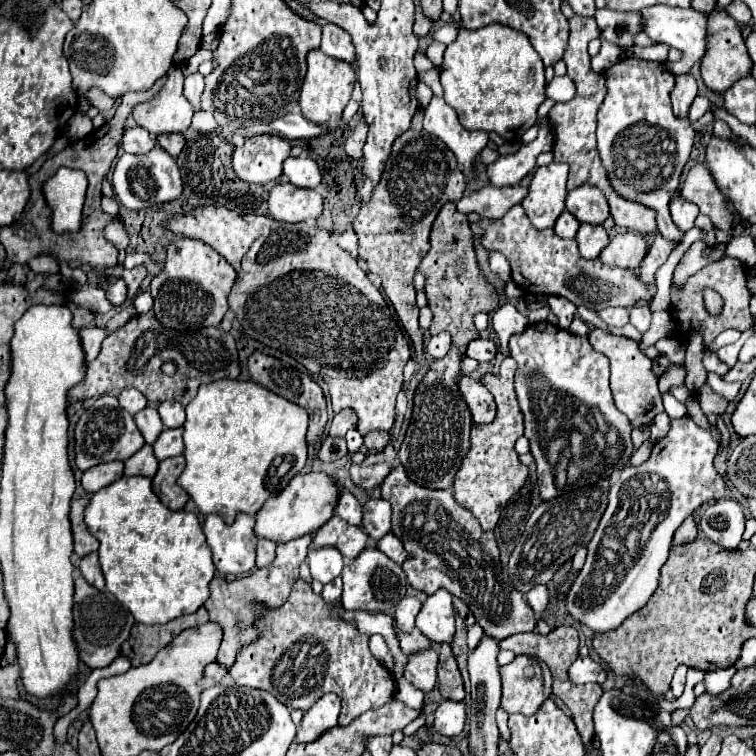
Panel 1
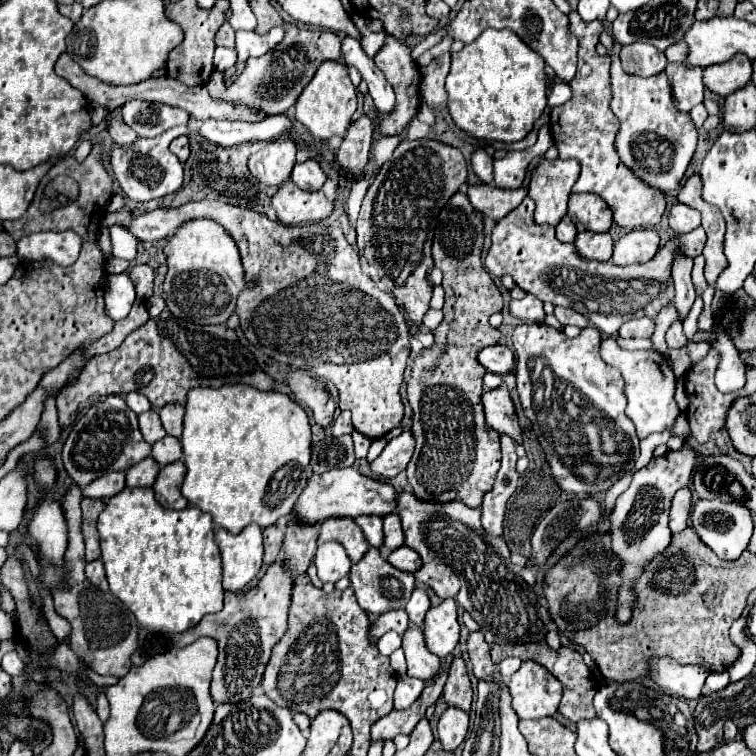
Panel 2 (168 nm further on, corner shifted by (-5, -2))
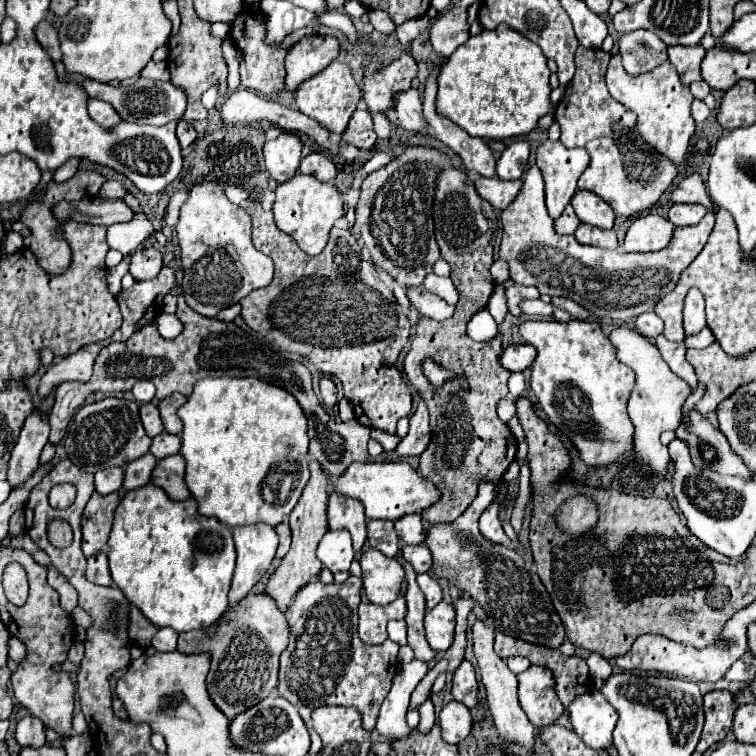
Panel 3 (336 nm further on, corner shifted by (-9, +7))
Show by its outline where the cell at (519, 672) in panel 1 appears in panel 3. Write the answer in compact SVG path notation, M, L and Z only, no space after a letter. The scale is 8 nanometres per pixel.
M530 666L518 674L518 698L522 710L536 728L556 722L564 712L564 706L556 694L552 670L544 666Z

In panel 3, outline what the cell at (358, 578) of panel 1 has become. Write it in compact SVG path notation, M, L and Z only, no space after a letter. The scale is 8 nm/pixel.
M368 548L360 558L360 566L364 590L372 604L384 606L404 596L406 572L396 558L388 558L376 548Z

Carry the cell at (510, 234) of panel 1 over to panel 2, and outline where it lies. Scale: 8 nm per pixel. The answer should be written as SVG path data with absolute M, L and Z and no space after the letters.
M526 197L492 229L492 247L484 259L484 265L488 273L496 277L510 275L522 291L536 295L540 301L550 301L552 305L574 309L602 333L616 335L624 321L636 317L654 319L660 309L672 301L672 263L678 251L686 257L698 257L704 249L704 243L706 233L702 227L698 227L686 235L672 237L648 263L618 267L610 261L590 261L578 255L576 247L570 243L560 243L554 235L554 227L536 225L534 201Z

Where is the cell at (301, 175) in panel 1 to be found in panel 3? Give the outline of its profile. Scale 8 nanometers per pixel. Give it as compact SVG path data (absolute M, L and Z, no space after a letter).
M310 152L306 158L302 158L300 162L300 172L302 174L310 174L314 178L318 178L320 182L328 182L336 176L336 166L330 158L326 158L320 152Z

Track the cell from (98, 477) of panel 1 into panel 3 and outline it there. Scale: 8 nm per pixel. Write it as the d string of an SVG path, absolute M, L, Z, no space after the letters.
M118 466L100 470L94 474L94 486L96 486L96 492L100 494L118 492L122 488L122 480L124 480L124 468L118 468Z

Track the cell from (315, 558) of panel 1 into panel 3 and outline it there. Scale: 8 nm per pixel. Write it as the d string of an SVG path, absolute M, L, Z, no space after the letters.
M328 530L320 540L318 558L332 574L348 570L354 560L354 548L348 530Z

